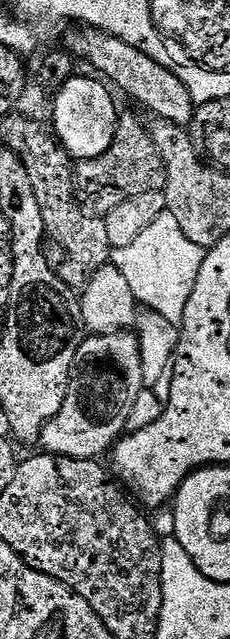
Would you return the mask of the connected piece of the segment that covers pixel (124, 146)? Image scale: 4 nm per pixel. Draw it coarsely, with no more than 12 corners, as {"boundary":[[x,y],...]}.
{"boundary":[[124,111],[113,146],[80,163],[100,213],[162,192],[167,175],[148,129]]}

